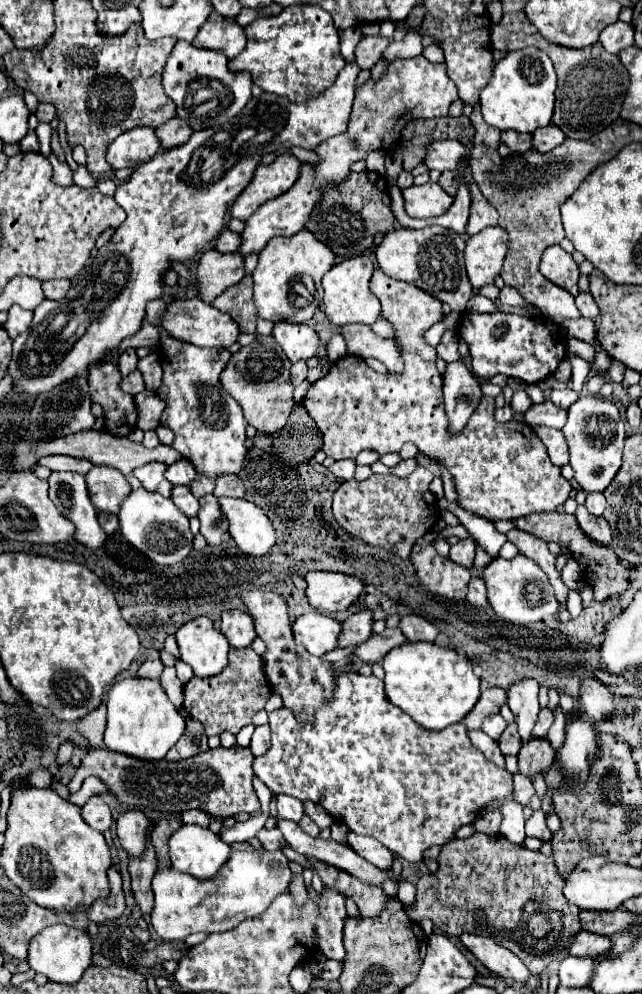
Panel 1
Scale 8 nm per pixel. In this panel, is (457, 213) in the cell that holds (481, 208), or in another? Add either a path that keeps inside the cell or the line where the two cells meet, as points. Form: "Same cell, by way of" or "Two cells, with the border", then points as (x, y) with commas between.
Two cells, with the border (465, 235), (466, 224), (469, 220), (471, 208), (469, 184)

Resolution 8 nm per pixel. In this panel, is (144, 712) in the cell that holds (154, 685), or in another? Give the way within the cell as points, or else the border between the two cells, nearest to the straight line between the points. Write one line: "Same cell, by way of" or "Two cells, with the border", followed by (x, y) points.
Same cell, by way of (143, 696)

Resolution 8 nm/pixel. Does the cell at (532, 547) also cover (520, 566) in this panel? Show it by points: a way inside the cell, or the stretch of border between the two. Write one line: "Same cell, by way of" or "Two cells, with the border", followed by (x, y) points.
Two cells, with the border (519, 553), (534, 560), (545, 572), (545, 575), (548, 575), (558, 607)

